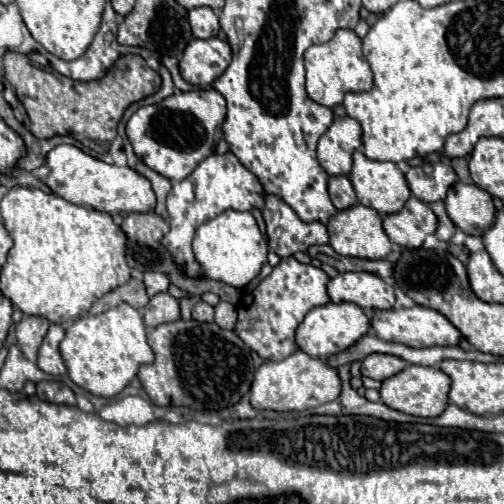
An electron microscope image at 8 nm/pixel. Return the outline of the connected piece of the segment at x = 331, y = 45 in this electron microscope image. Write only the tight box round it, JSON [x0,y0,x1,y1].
[305,29,373,107]

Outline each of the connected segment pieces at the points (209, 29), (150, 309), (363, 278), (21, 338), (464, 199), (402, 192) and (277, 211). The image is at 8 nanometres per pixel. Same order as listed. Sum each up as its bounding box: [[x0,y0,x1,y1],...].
[[189,7,219,39],[143,293,179,329],[327,273,395,309],[15,315,49,361],[445,181,495,235],[351,151,411,215],[261,193,329,259]]

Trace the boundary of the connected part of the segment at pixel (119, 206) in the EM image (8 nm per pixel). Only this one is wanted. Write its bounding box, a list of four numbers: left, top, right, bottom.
[43,145,155,213]

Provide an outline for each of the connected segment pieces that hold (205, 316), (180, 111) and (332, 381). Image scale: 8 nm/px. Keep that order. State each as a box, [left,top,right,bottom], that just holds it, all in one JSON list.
[[191,301,213,321],[127,89,225,181],[249,351,341,411]]

